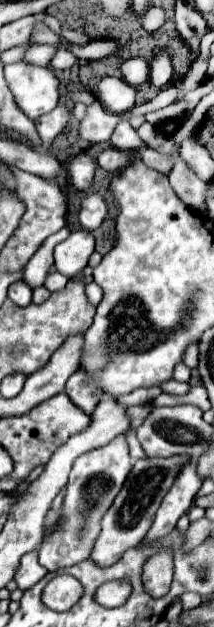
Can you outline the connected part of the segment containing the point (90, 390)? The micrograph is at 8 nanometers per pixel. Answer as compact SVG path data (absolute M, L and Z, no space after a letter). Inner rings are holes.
M82 370L74 372L68 378L66 394L74 402L74 406L78 406L86 414L92 414L94 406L100 402L100 396L102 396L98 394L98 390L94 390L94 386L86 386L86 382L82 382Z

